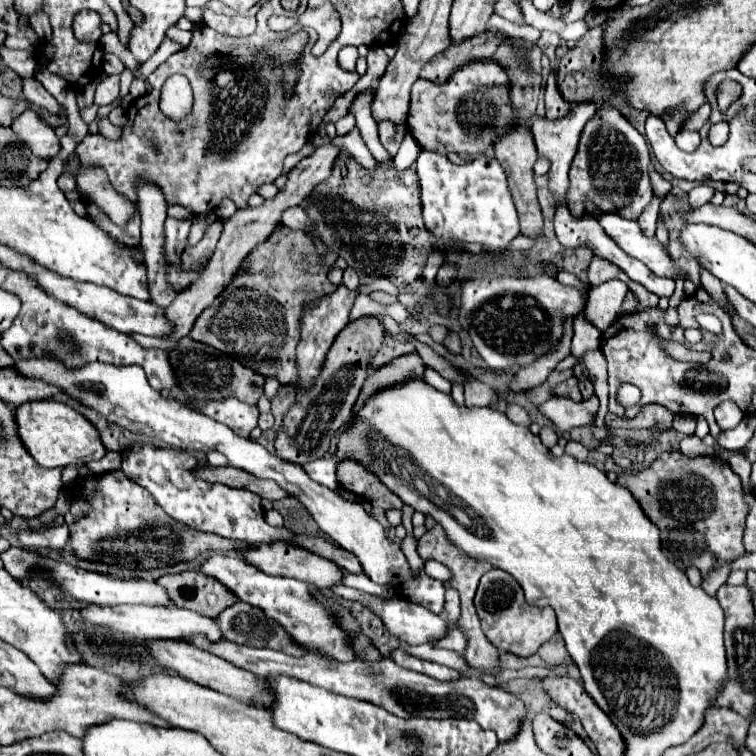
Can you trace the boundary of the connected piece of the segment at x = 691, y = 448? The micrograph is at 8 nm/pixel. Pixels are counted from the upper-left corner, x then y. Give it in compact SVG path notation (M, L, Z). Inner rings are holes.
M690 434L680 442L680 452L688 458L696 458L696 456L708 454L708 446L696 434Z

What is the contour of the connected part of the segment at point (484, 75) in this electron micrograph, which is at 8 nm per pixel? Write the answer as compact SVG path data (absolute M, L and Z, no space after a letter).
M492 60L470 62L458 68L446 84L418 80L412 86L412 102L408 114L410 134L420 146L454 146L460 154L484 154L494 140L512 130L514 112L508 98L508 74Z

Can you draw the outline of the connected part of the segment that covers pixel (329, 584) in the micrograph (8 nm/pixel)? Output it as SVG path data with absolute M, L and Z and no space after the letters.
M272 542L272 544L260 544L260 546L250 546L248 550L242 552L242 556L246 558L248 564L254 564L256 568L260 568L266 574L272 576L286 576L286 578L296 578L302 580L306 584L314 584L318 590L330 590L336 584L342 584L342 576L344 572L330 560L320 558L318 554L312 554L304 548L292 546L290 542Z

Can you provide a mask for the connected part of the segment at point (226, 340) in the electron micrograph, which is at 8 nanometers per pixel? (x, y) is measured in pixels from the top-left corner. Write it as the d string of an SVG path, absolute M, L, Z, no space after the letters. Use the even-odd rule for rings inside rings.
M278 226L266 242L250 252L248 258L248 272L240 274L214 304L200 314L188 338L208 344L264 376L276 376L280 384L294 384L302 312L310 302L320 300L320 296L336 292L336 286L330 284L326 274L328 266L338 256L328 248L322 258L316 254L310 236Z

